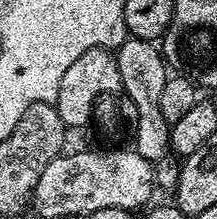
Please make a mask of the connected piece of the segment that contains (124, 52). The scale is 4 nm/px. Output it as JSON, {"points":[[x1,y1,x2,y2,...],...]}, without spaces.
{"points":[[130,37,116,50,116,67,120,67,122,93,128,99,132,99,132,103,136,103,138,112,138,119,132,125,134,152,145,158,149,158,150,153,169,154,171,122,166,121,164,115,160,115,160,94,163,93,164,83,168,79,168,66,162,57,161,48,153,41]]}

